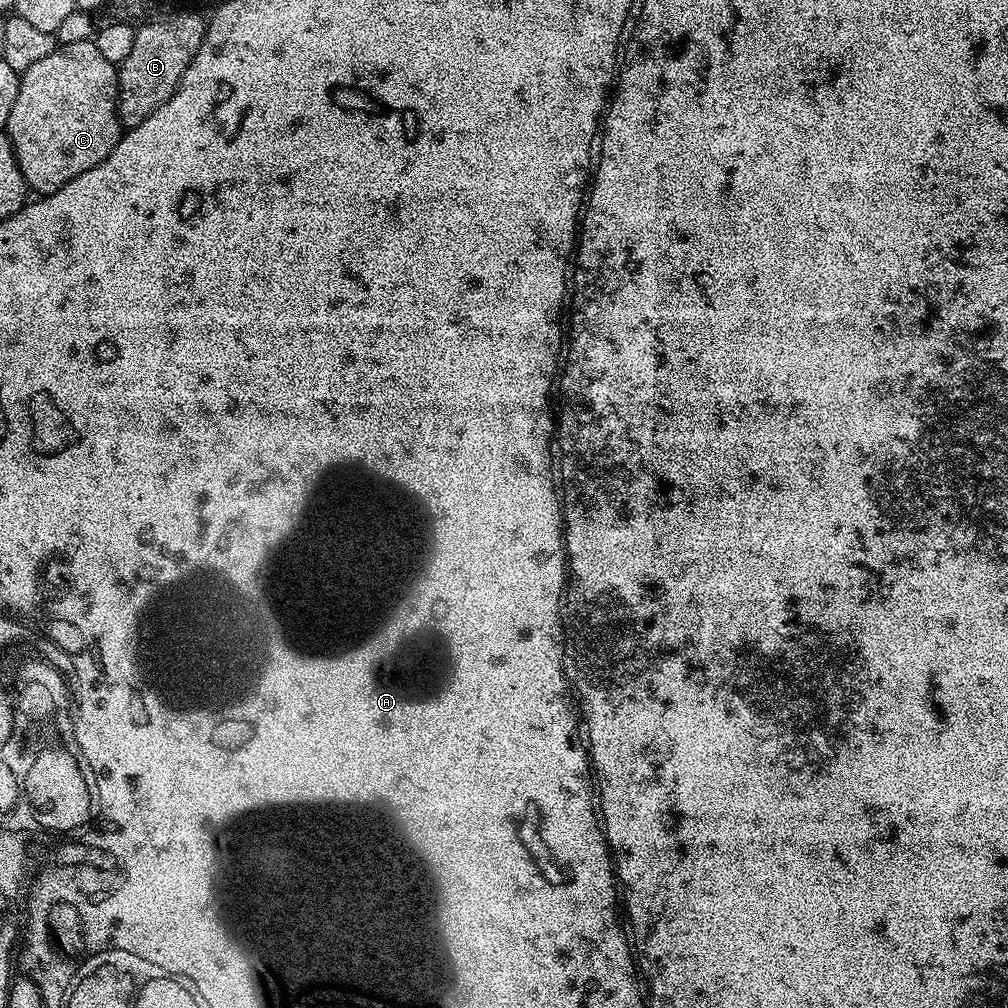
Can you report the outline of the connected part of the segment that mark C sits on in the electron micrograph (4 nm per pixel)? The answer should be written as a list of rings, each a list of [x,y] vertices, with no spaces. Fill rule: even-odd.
[[[92,40],[73,44],[60,44],[46,58],[41,58],[22,73],[18,86],[18,98],[14,98],[14,110],[6,135],[12,143],[18,166],[24,175],[24,182],[33,193],[49,196],[54,190],[62,190],[66,182],[94,170],[114,150],[120,141],[122,125],[116,113],[116,99],[120,93],[120,78],[117,65],[106,62],[98,46]]]

